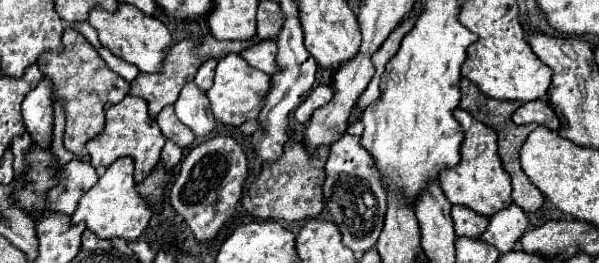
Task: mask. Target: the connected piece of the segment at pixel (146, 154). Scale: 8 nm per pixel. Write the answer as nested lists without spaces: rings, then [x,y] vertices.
[[[126,96],[122,102],[106,106],[106,126],[96,138],[92,138],[86,144],[86,148],[90,152],[90,164],[94,168],[100,168],[100,166],[108,168],[120,156],[132,156],[132,160],[136,164],[134,178],[136,178],[136,182],[142,182],[156,168],[164,142],[166,142],[166,138],[162,136],[156,120],[152,120],[148,116],[146,100],[136,98],[136,96]]]

